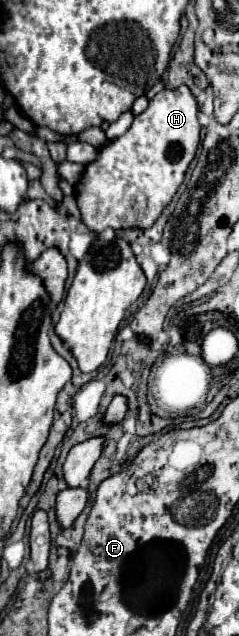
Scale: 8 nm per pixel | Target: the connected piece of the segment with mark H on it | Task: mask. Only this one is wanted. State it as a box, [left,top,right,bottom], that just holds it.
[74,86,200,232]

